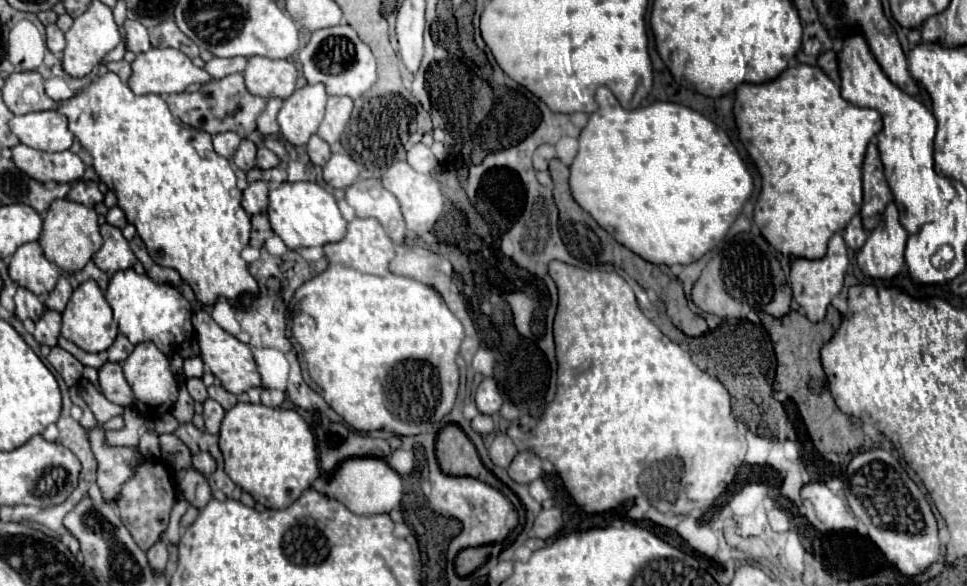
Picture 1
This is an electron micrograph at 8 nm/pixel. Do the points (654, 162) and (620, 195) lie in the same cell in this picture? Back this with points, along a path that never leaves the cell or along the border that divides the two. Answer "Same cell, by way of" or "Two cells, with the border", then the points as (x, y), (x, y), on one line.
Same cell, by way of (631, 191)

